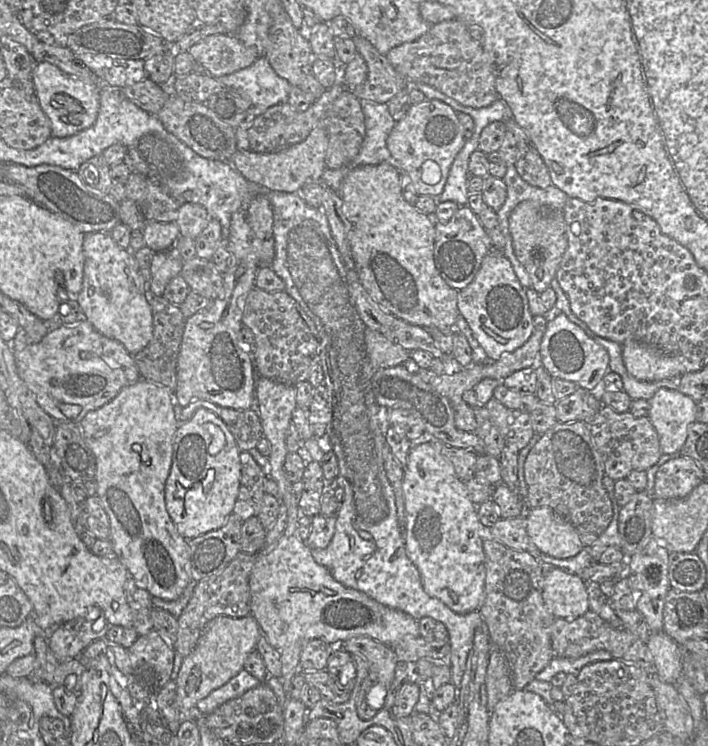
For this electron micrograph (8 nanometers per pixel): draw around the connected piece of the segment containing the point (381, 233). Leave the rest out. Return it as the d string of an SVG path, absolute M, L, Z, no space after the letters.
M394 161L356 167L343 179L339 194L344 203L344 213L350 222L349 240L354 261L354 270L357 272L359 281L369 295L383 309L412 325L424 327L426 329L430 327L455 327L456 321L460 316L457 305L459 291L449 286L440 276L436 268L434 261L435 221L432 215L426 215L420 212L415 206L409 204L405 200L401 185L401 170L394 164Z

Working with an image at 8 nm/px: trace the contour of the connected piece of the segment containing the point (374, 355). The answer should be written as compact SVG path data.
M368 328L365 330L365 344L367 354L376 370L395 367L410 359L408 351L380 332Z

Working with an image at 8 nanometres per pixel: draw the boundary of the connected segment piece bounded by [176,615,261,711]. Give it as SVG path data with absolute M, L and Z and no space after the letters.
M252 615L243 618L217 616L203 629L193 651L183 658L176 679L177 698L181 711L188 710L213 690L226 684L244 669L248 655L256 649L261 629Z

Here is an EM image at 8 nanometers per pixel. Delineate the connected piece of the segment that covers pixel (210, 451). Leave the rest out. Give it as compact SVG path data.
M199 408L193 417L180 423L173 441L172 465L165 483L166 510L185 539L221 528L235 506L241 481L240 450L227 425L214 412Z

